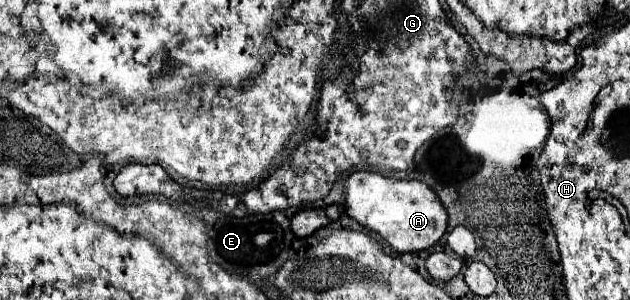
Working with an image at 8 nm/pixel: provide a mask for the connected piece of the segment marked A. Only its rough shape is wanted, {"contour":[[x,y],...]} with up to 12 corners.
{"contour":[[358,171],[344,215],[398,253],[430,249],[448,215],[422,181]]}

